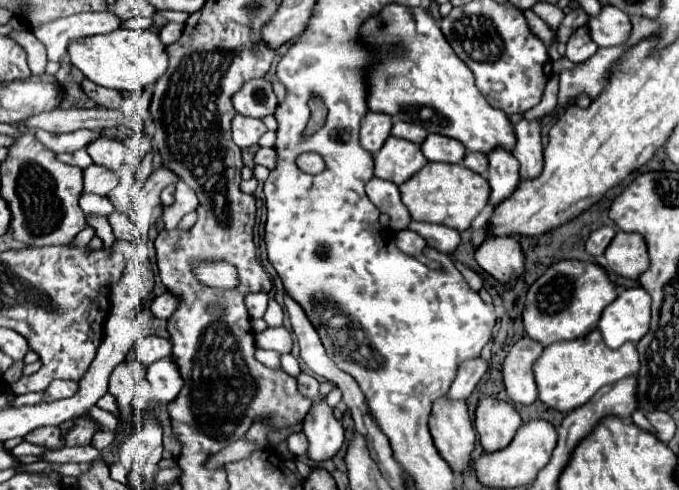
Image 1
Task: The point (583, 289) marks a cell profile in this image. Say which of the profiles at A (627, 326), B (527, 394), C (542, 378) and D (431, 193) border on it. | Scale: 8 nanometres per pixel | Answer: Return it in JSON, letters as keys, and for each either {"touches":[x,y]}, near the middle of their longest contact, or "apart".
{"A":{"touches":[604,309]},"B":{"touches":[534,340]},"C":{"touches":[571,339]},"D":"apart"}

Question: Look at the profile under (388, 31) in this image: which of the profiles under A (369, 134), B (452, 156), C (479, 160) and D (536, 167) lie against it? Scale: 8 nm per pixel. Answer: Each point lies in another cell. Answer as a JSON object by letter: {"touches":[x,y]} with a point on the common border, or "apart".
{"A":{"touches":[383,112]},"B":{"touches":[450,138]},"C":{"touches":[476,152]},"D":{"touches":[516,138]}}

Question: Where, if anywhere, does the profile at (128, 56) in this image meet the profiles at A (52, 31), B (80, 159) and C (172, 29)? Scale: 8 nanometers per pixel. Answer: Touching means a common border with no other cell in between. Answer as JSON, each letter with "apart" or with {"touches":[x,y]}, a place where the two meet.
{"A":{"touches":[90,35]},"B":"apart","C":{"touches":[160,41]}}

